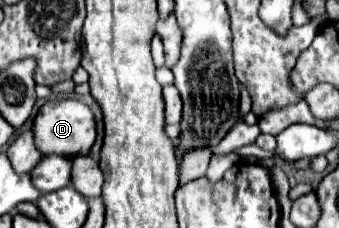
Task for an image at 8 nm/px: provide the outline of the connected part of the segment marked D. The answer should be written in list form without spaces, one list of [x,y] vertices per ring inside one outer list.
[[[72,98],[48,100],[36,114],[32,132],[36,136],[36,146],[40,148],[42,154],[56,152],[56,154],[72,158],[72,156],[90,152],[96,138],[96,122],[90,108],[80,100],[72,100]]]

